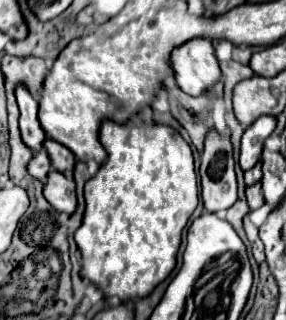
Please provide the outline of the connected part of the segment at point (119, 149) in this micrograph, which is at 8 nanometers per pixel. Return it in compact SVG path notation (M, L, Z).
M104 122L100 130L100 142L108 152L106 162L98 174L86 182L84 200L86 210L74 240L82 254L80 276L102 290L104 300L132 302L146 298L152 290L164 282L176 266L176 254L182 240L182 230L198 206L198 178L194 172L192 150L186 140L170 126L162 124L116 124Z

